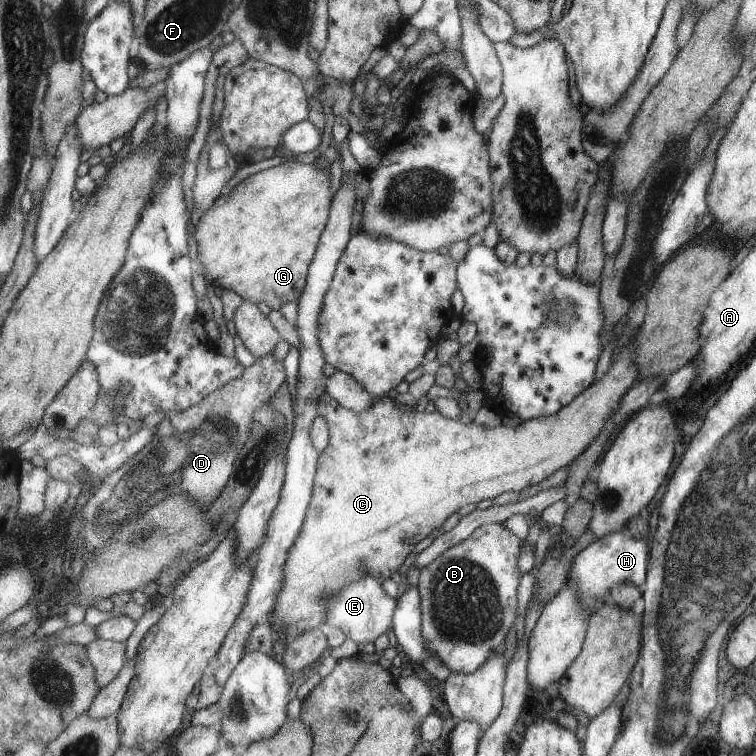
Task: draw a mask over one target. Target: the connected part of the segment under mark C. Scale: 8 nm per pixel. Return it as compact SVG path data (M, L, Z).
M630 337L630 340L620 348L618 356L614 358L610 369L602 376L602 380L593 383L588 389L584 390L580 395L577 395L575 400L572 400L572 403L568 403L567 407L563 407L559 412L556 412L555 415L524 421L516 428L509 428L508 426L502 425L497 428L476 426L476 424L473 423L463 423L462 421L443 416L438 410L432 412L432 414L428 414L428 412L418 412L418 410L415 409L402 412L402 410L396 406L395 402L390 402L389 396L372 400L374 406L356 414L351 409L346 409L342 405L339 405L339 402L334 400L330 394L324 392L317 403L317 414L323 416L326 420L329 429L329 444L325 447L325 450L319 454L319 458L317 459L317 472L308 513L306 514L302 530L298 534L299 538L296 538L296 542L294 542L293 548L290 550L289 560L286 562L284 568L285 578L283 588L280 590L274 611L267 618L273 625L276 624L277 636L278 631L283 629L287 631L287 642L290 642L294 640L296 636L299 636L302 632L308 631L309 629L317 627L325 629L323 600L326 597L337 593L346 584L355 581L356 578L360 578L363 575L373 575L380 581L387 580L392 576L392 570L398 570L398 568L402 566L404 558L414 550L416 542L422 541L435 529L440 528L452 514L456 513L464 505L480 503L489 498L494 499L505 492L528 490L529 487L533 487L543 480L548 479L554 472L574 463L574 460L577 460L585 450L591 446L592 442L598 438L610 416L613 413L617 413L624 396L634 384L636 384L636 380L641 374L639 366L634 360L636 352L637 348L633 343L632 337Z

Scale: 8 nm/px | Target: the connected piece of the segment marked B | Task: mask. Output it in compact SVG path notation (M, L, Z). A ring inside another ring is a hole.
M484 524L421 569L416 588L421 597L422 637L431 656L436 655L451 672L475 672L505 642L504 638L516 620L518 584L522 578L520 570L516 574L516 554L520 556L522 544L520 538L504 524Z

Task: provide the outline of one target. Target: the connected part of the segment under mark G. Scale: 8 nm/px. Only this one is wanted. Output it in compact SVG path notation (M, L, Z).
M289 159L279 166L248 176L230 192L224 192L196 226L198 267L206 282L232 290L253 304L265 302L272 310L278 311L288 302L298 302L306 290L311 264L330 219L333 198L329 170L318 163L302 164Z

